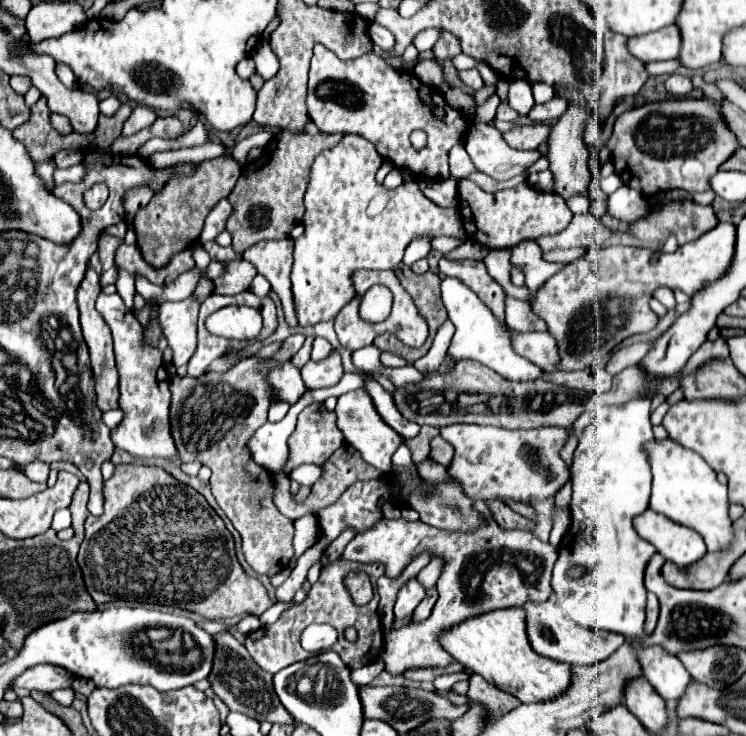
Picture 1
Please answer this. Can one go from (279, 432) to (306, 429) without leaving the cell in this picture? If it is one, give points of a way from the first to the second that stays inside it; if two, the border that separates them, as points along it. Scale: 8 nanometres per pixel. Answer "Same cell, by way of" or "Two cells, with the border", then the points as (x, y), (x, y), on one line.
Two cells, with the border (283, 472), (289, 455), (287, 442), (296, 428), (298, 415), (309, 404), (315, 402), (323, 403)

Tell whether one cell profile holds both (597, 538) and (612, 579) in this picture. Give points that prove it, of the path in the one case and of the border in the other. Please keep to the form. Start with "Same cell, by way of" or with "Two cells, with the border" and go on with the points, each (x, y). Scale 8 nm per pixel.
Same cell, by way of (612, 556)

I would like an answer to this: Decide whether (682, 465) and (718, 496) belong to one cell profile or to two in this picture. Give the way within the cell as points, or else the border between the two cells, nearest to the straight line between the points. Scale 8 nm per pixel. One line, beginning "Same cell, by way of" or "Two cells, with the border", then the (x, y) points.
Same cell, by way of (697, 486)

